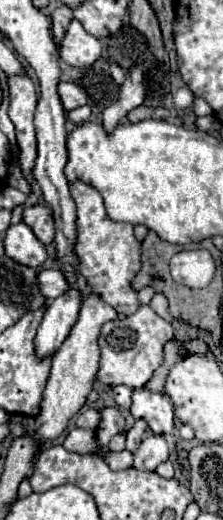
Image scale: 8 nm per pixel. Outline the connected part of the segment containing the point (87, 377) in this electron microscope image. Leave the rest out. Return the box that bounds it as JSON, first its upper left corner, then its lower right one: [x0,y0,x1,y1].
[34,292,116,442]

